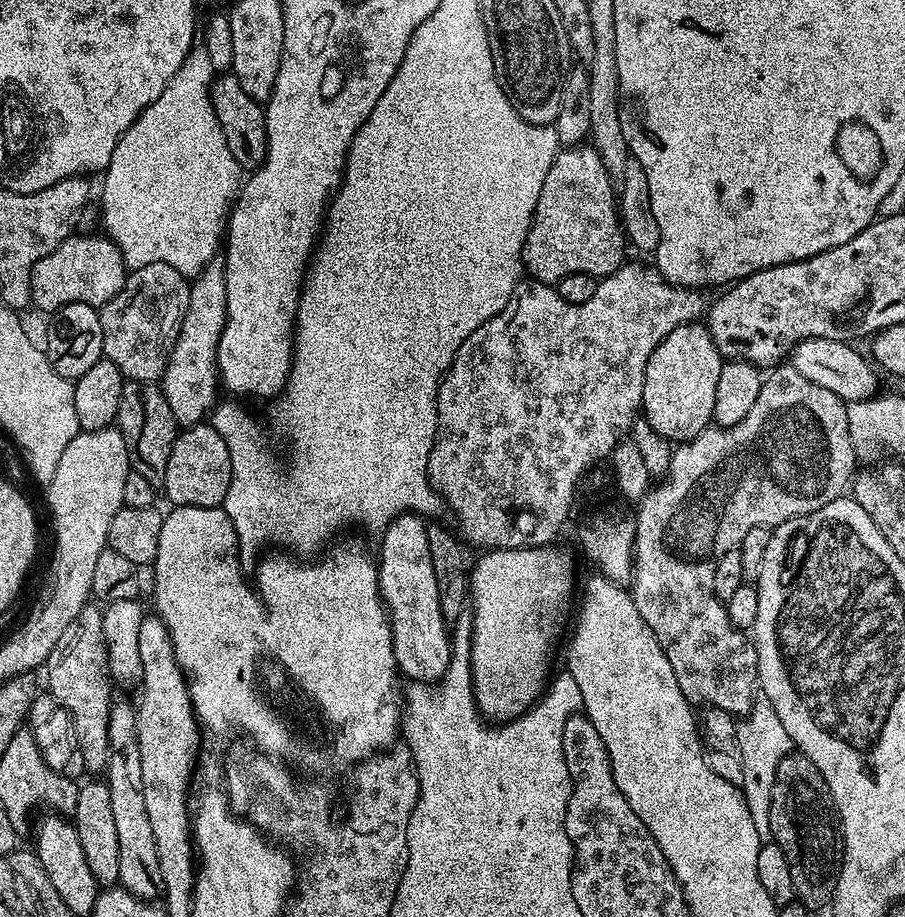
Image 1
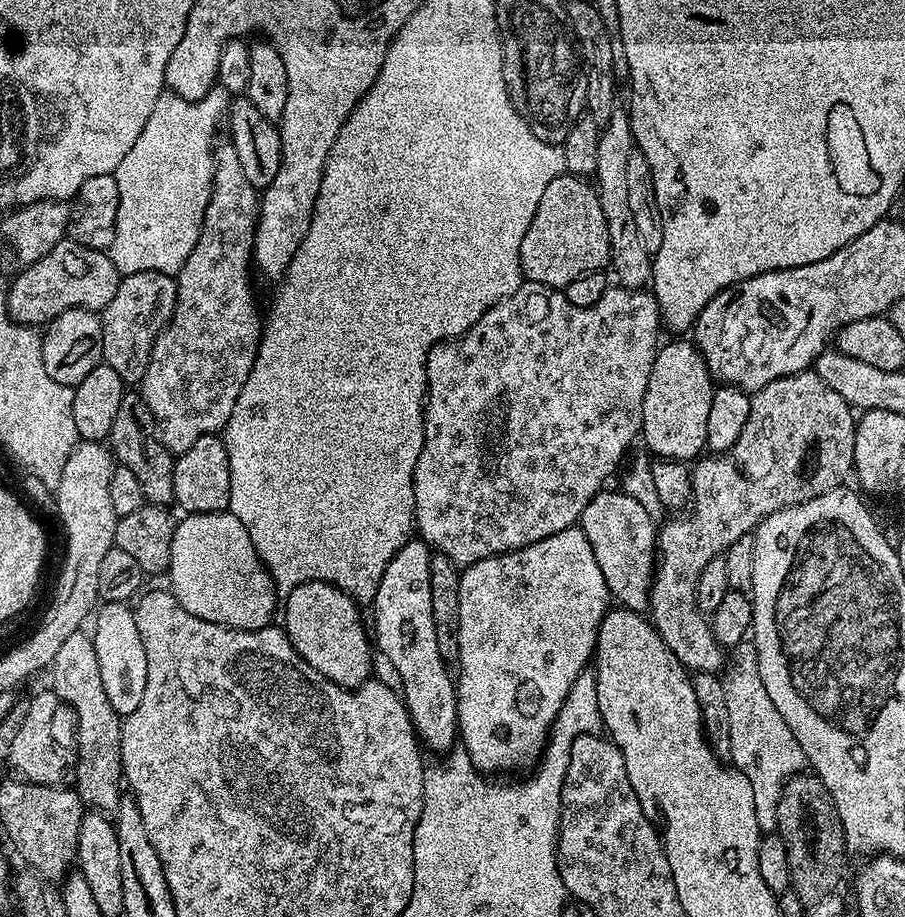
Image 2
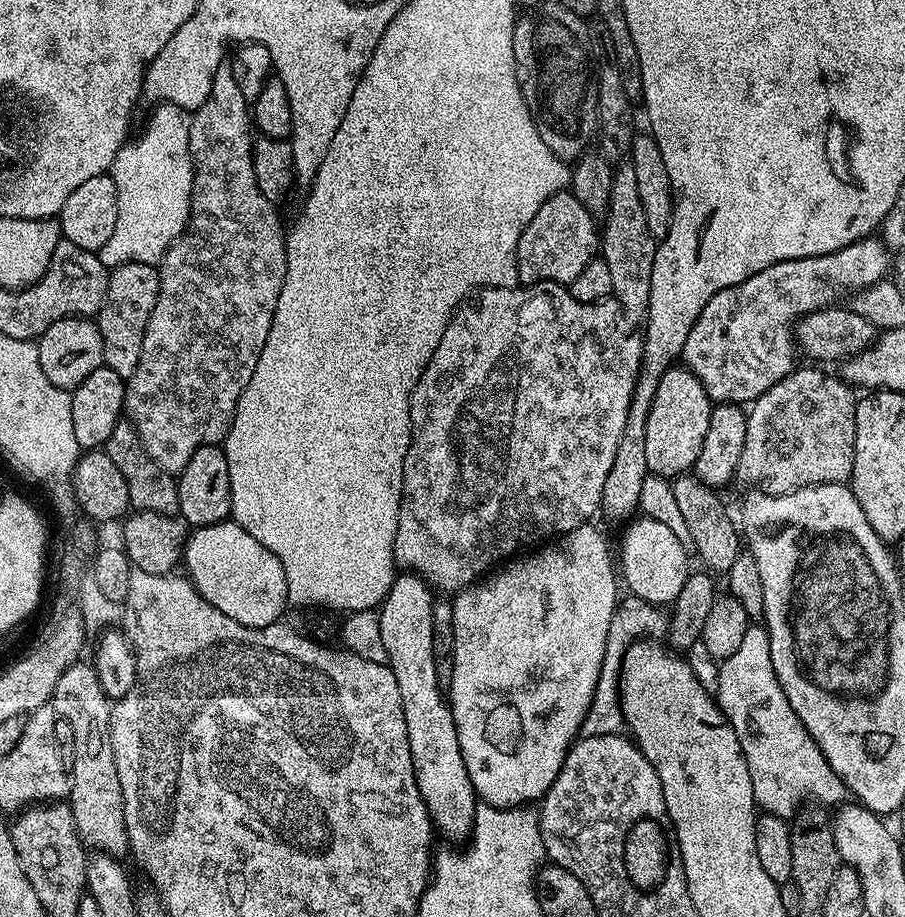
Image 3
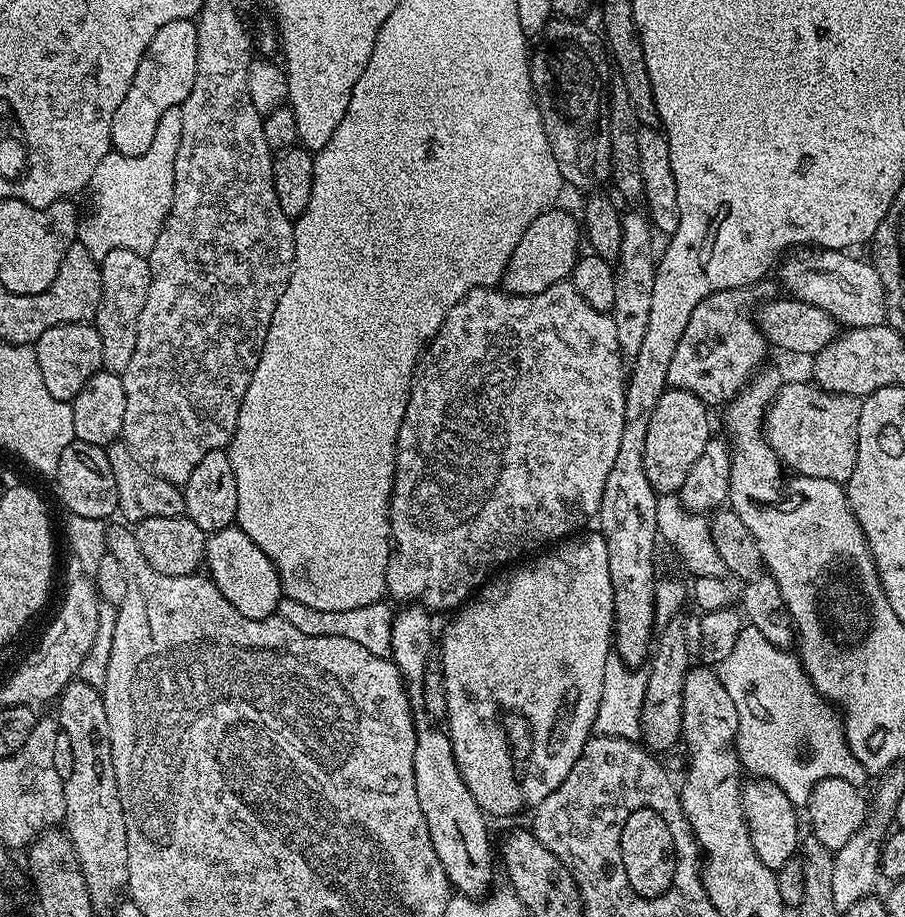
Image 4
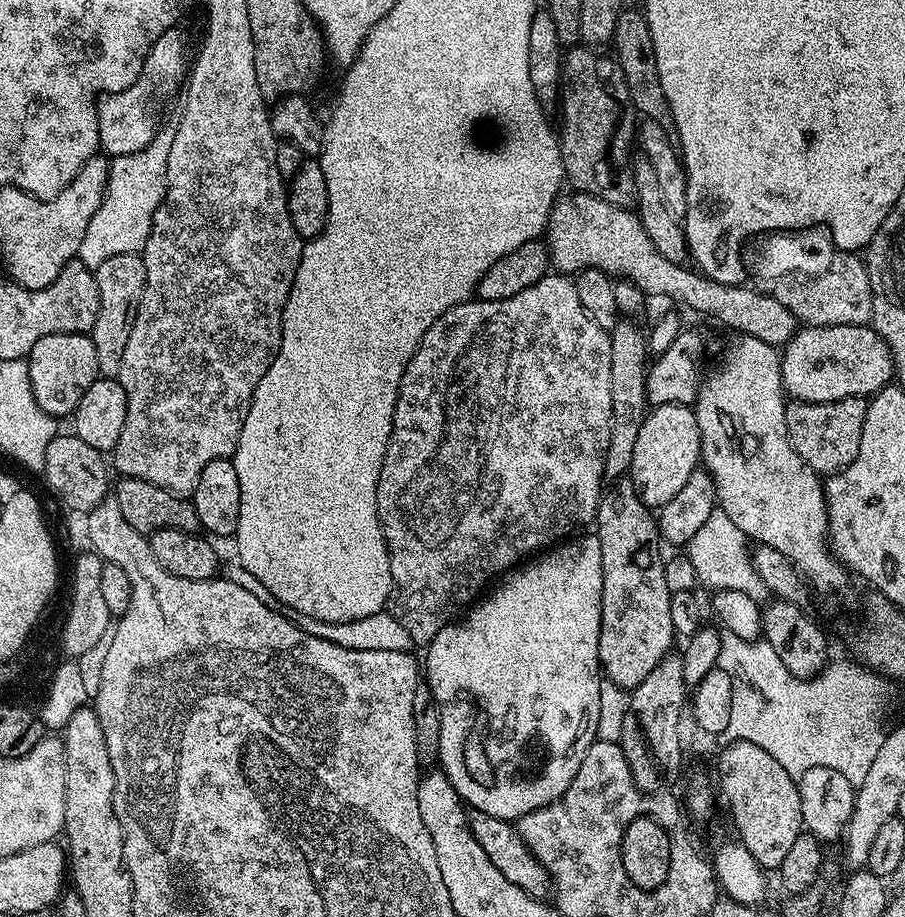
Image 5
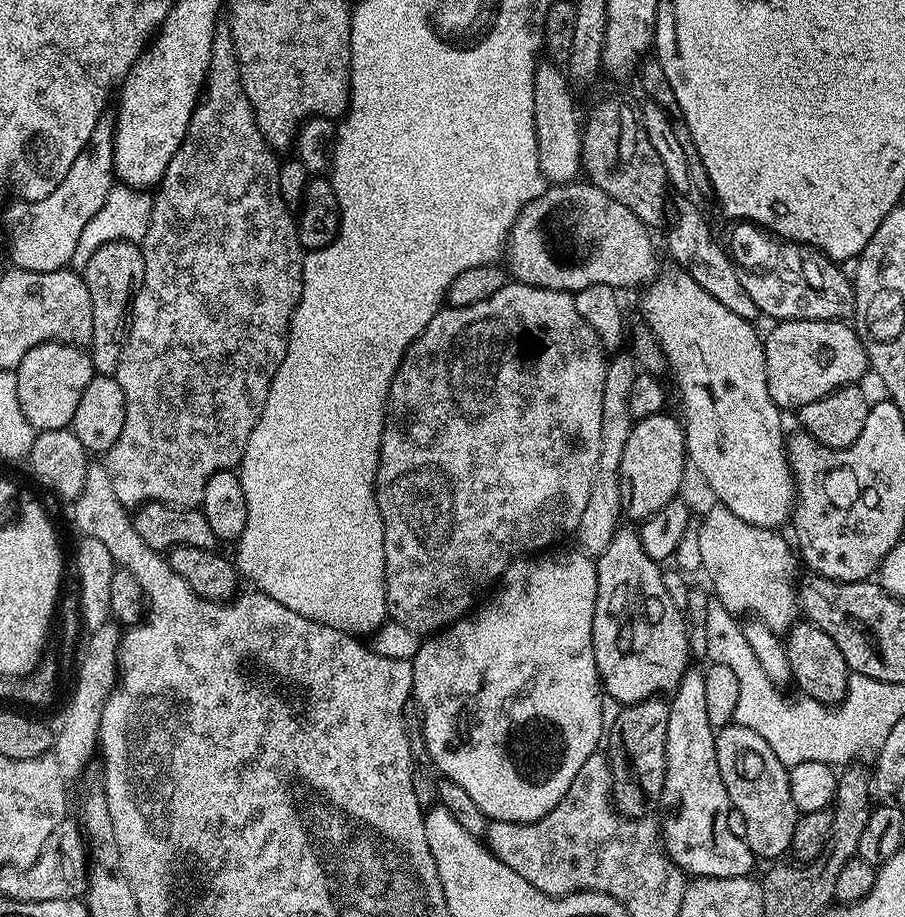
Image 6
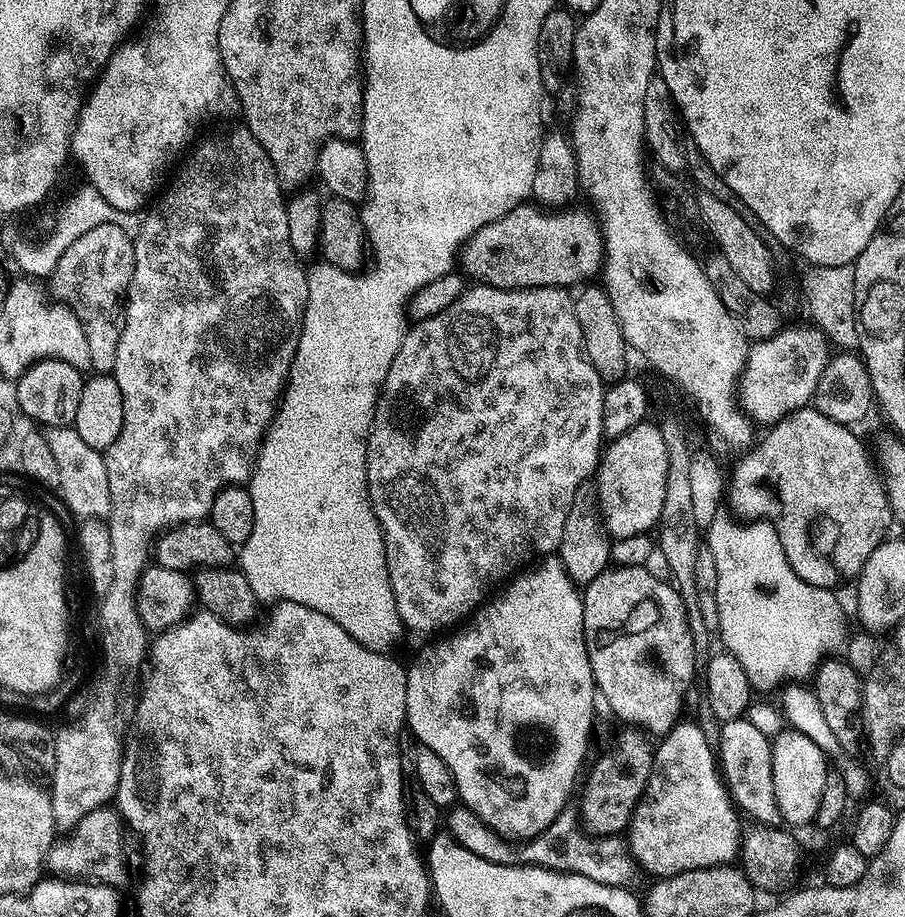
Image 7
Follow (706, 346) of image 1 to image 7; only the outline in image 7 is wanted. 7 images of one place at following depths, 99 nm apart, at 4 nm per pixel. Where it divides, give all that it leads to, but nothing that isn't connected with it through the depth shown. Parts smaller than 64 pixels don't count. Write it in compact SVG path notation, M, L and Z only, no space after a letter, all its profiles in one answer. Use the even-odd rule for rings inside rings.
M645 422L615 437L603 449L598 465L598 491L604 522L615 539L630 538L630 534L648 534L660 523L662 502L666 499L667 454L659 423Z

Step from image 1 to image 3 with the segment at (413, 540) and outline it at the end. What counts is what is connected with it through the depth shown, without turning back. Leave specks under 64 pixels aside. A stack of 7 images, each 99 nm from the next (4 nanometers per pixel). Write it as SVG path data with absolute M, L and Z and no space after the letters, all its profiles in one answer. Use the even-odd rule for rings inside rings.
M397 575L391 581L384 603L378 609L378 623L382 646L388 655L387 665L394 674L394 682L398 682L398 694L402 694L402 714L406 718L418 790L439 835L441 832L444 836L467 837L476 817L478 797L462 762L452 706L446 699L445 689L440 687L434 668L434 633L431 629L434 592L428 581L420 576L400 575L404 576Z

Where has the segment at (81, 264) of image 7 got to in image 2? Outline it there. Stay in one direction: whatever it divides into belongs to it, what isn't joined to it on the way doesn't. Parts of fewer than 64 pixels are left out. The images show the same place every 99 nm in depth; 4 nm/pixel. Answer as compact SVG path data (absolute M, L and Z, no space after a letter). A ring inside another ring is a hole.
M143 272L123 277L118 290L114 290L114 298L110 298L110 302L99 313L103 363L108 364L110 370L115 370L125 385L139 385L146 374L154 342L160 336L160 331L168 325L175 305L175 279L161 272Z

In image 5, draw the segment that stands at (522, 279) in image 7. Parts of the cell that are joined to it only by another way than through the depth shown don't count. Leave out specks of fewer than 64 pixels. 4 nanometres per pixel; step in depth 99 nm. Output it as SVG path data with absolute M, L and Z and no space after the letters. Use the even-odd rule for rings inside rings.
M573 191L572 196L561 195L552 206L552 212L548 215L546 229L546 247L551 267L560 274L575 274L587 268L601 268L613 278L623 278L632 281L644 292L645 297L669 296L704 316L713 316L721 320L728 328L733 328L733 333L741 336L753 336L762 342L773 346L783 346L788 339L798 331L798 321L778 298L767 296L764 292L757 292L755 287L744 284L719 284L709 276L693 270L691 267L684 268L680 264L670 262L654 250L654 242L650 242L650 234L642 226L639 216L635 211L619 204L611 204L597 196L591 196L585 192Z

